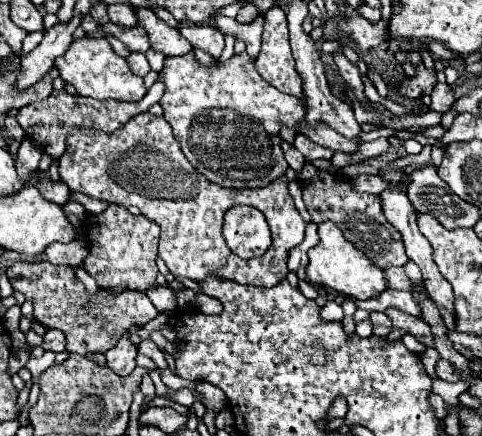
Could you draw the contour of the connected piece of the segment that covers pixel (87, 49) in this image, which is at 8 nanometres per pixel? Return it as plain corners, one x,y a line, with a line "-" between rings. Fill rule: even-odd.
89,35
75,39
73,45
67,49
67,53
57,57
55,65
61,73
61,79
65,83
71,83
77,89
77,93
83,95
83,97
139,101
147,93
143,79
135,77
129,71
127,61
123,57
119,57
105,39
95,39
95,37
89,37

